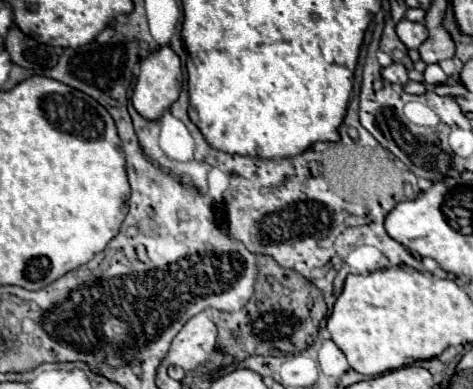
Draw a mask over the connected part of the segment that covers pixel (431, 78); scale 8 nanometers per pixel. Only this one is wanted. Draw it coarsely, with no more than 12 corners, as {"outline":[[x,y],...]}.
{"outline":[[428,65],[424,83],[446,83],[446,73],[440,65]]}

